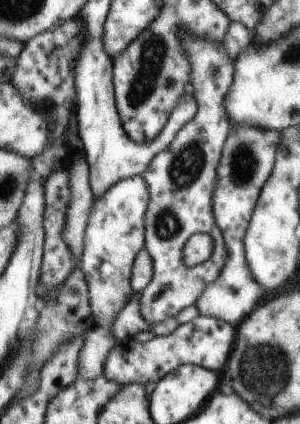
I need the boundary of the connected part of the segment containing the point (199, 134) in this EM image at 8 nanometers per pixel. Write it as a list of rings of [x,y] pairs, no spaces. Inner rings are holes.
[[[180,28],[180,44],[192,66],[190,82],[198,108],[194,118],[180,128],[166,152],[154,156],[143,174],[150,198],[145,214],[145,248],[152,256],[154,270],[150,284],[140,296],[140,315],[146,324],[160,323],[196,304],[204,290],[216,282],[228,258],[224,236],[214,218],[212,196],[216,190],[224,142],[231,130],[225,101],[233,83],[234,62],[223,44],[196,38],[184,28]],[[196,233],[211,236],[215,250],[206,262],[188,268],[182,250],[188,238]]]

